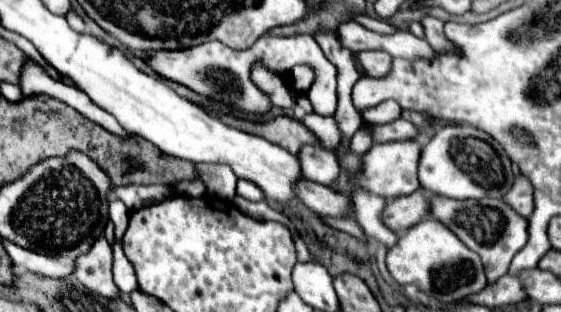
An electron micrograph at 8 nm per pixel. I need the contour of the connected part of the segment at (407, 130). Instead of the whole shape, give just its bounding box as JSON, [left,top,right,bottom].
[372,119,418,143]

